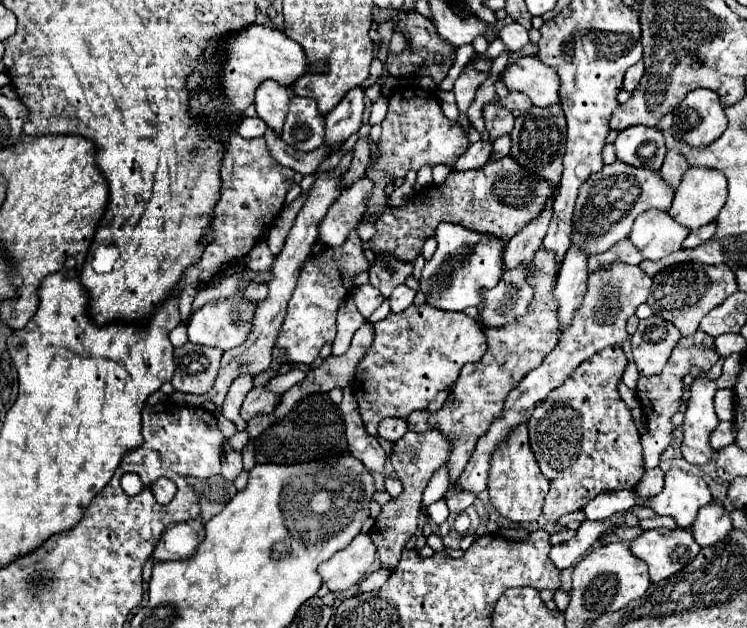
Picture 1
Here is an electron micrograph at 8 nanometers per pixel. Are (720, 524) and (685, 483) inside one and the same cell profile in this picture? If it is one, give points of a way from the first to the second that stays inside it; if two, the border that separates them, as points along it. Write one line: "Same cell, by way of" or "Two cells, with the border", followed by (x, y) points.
Two cells, with the border (690, 528), (699, 516), (700, 510), (704, 506), (711, 504), (713, 499)

